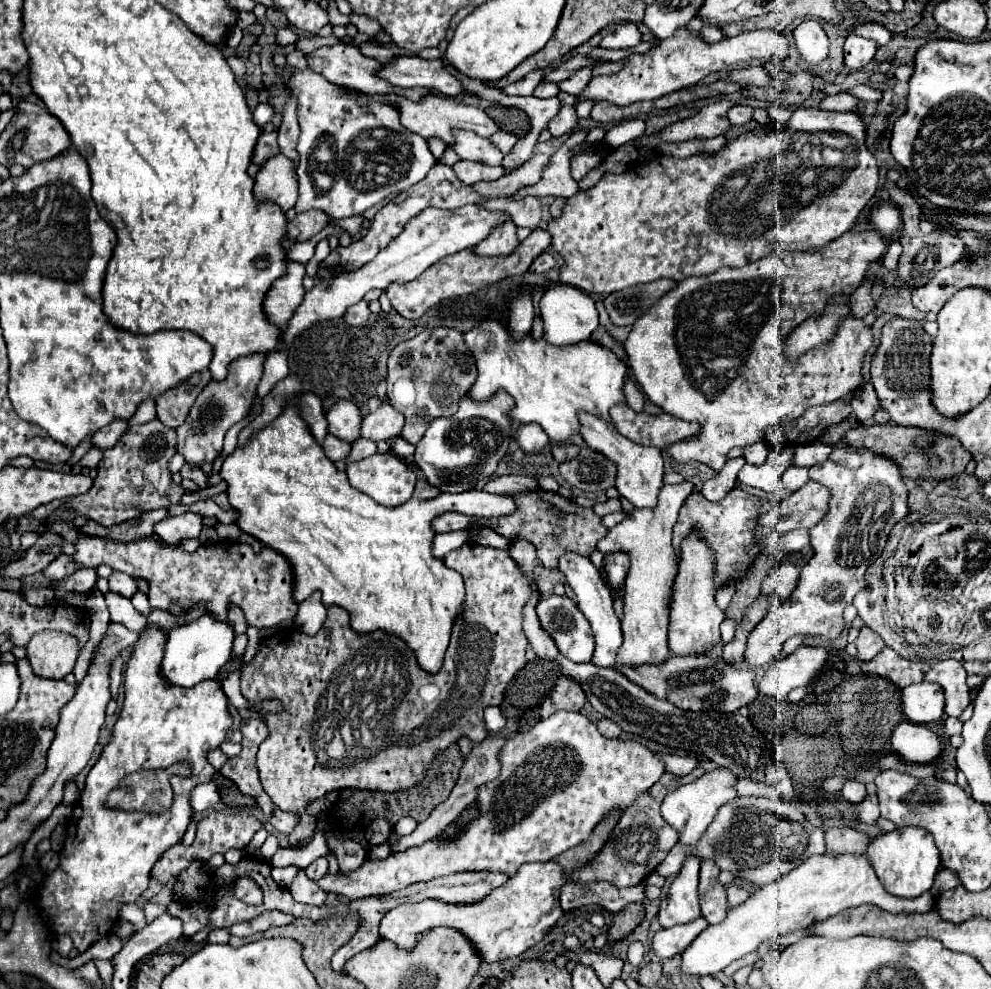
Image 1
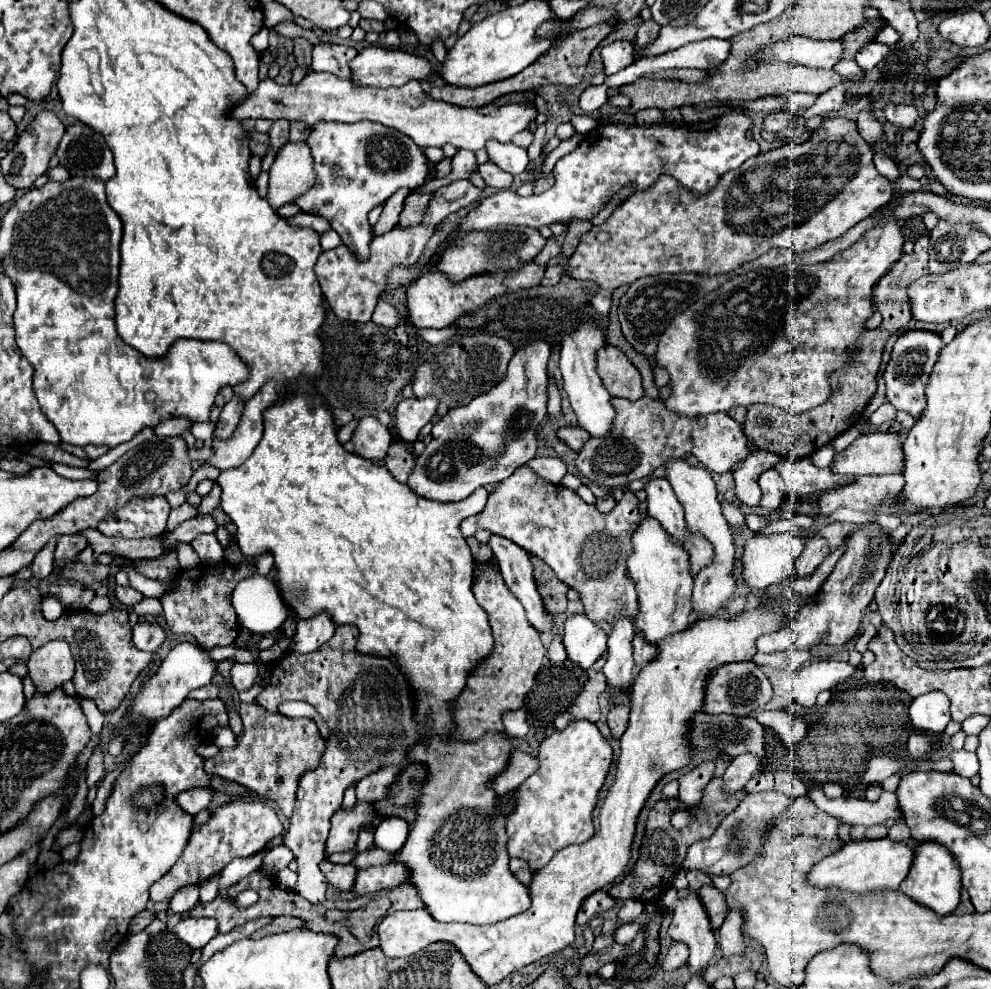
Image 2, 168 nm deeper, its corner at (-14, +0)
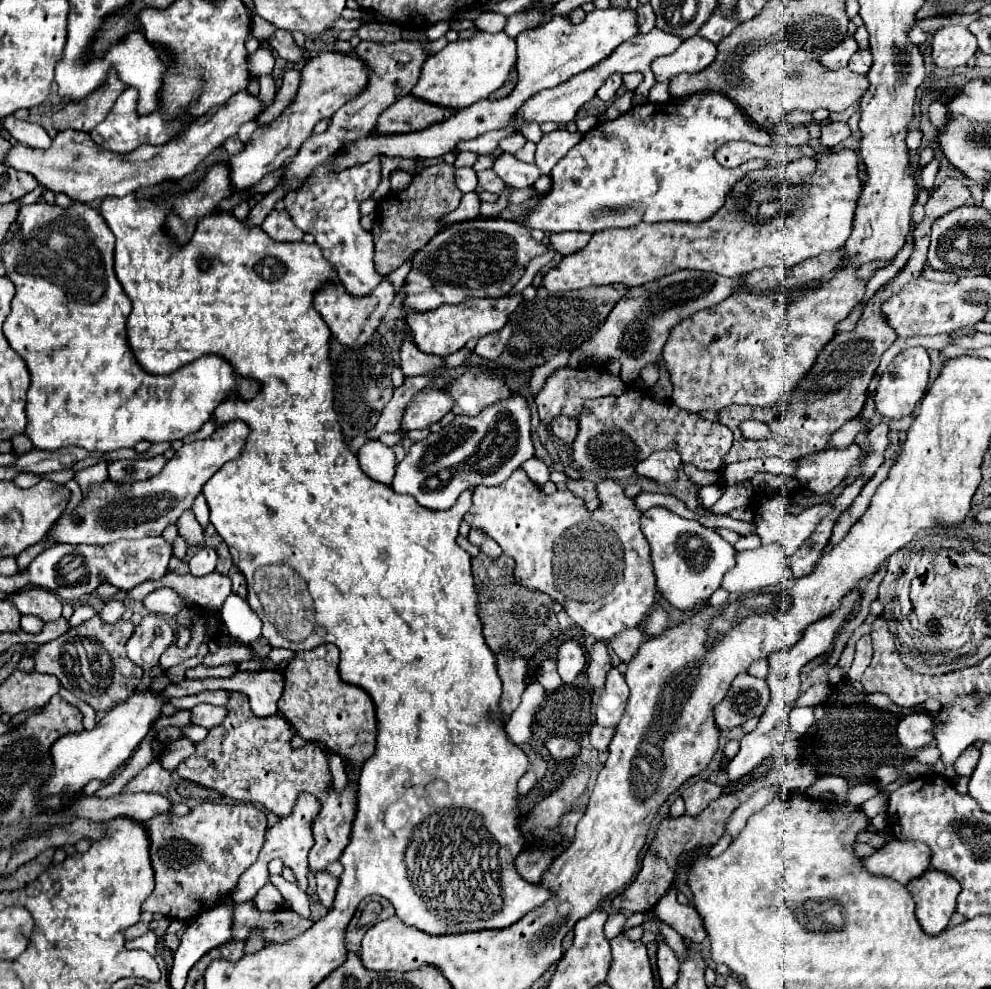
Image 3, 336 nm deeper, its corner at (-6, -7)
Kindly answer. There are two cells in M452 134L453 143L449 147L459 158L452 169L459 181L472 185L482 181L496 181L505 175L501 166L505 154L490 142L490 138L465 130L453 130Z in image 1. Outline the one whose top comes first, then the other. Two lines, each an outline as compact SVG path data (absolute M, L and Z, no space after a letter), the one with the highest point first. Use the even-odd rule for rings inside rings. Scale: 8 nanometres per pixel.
M453 130L453 143L449 147L459 160L475 161L491 166L501 166L505 154L501 153L490 138L480 137L473 131Z
M459 160L452 166L452 169L458 180L465 185L472 185L482 181L496 181L502 175L505 175L502 166L491 166L467 160Z

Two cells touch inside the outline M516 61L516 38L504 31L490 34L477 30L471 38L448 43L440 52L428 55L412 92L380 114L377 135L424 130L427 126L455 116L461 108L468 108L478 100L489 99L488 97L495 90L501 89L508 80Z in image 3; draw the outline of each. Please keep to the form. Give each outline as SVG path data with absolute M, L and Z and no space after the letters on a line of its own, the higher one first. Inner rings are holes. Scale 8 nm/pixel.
M475 31L468 39L458 39L448 43L436 54L428 55L422 65L418 83L411 92L414 96L453 109L468 108L478 100L488 97L504 85L512 68L516 66L517 45L516 38L506 32Z
M408 94L386 108L378 118L377 135L399 134L424 130L458 114L459 109L437 106Z

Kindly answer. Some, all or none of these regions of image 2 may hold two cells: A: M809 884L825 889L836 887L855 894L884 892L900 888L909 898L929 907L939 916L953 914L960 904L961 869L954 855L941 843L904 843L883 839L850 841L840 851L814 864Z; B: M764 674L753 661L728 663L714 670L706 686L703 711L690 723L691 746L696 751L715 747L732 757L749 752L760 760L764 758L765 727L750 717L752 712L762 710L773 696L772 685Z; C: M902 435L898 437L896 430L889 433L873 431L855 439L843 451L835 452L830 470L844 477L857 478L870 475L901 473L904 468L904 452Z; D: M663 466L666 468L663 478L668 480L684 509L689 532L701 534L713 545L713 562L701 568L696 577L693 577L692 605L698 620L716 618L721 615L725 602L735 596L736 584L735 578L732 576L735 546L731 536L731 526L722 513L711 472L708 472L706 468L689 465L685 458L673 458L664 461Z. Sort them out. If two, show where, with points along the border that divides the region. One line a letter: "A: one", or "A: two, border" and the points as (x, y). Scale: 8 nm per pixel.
A: two, border (916, 845), (910, 868), (899, 885), (900, 887)
B: two, border (703, 711), (712, 714), (724, 713), (736, 716), (749, 716)
C: one
D: one

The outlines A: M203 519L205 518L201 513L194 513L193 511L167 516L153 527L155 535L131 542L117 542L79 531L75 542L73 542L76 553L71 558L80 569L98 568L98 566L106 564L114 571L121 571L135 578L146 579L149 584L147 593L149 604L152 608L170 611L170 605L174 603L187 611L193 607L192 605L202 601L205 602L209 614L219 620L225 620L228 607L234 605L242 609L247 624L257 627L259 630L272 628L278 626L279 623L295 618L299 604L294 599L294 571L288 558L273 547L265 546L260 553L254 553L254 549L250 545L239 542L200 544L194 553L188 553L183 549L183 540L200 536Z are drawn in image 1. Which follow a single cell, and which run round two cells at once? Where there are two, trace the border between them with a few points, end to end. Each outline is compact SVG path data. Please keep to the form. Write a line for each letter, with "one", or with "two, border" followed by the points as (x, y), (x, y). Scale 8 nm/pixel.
A: two, border (154, 535), (165, 542), (182, 542)

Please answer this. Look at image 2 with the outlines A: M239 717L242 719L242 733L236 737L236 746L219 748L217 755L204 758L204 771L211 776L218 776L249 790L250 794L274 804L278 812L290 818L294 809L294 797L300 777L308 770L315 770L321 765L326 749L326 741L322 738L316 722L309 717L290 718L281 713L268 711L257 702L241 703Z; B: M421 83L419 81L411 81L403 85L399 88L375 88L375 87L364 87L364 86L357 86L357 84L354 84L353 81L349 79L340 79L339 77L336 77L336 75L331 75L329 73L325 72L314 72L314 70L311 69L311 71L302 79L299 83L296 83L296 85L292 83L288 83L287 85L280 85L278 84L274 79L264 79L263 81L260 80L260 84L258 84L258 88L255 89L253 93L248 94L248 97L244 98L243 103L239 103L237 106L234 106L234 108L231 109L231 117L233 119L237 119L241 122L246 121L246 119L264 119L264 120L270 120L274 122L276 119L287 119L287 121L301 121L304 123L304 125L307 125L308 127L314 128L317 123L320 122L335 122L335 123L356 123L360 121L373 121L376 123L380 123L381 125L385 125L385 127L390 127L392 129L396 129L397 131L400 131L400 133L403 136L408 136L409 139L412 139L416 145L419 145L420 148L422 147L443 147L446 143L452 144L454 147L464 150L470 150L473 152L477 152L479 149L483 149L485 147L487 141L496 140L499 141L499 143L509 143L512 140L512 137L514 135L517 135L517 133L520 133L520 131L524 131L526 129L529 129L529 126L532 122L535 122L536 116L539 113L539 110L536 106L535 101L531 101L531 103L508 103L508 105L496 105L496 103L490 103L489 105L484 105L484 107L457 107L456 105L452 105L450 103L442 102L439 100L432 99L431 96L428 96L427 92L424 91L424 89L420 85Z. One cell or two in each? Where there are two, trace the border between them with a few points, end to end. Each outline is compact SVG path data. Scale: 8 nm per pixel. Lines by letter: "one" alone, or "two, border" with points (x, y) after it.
A: one
B: one

